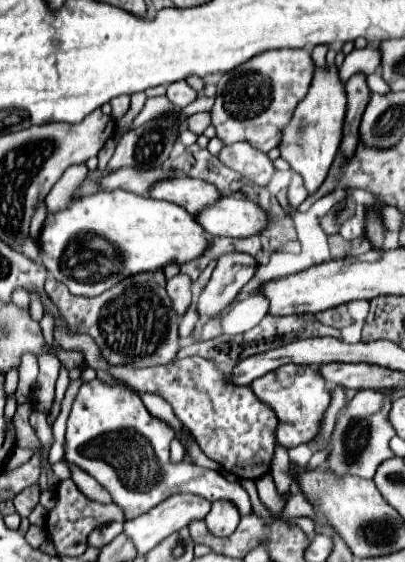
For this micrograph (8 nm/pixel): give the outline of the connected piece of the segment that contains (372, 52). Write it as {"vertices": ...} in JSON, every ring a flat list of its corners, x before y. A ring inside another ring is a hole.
{"vertices":[[366,47,366,49,354,49,350,55,346,55,344,63,338,67,338,77,342,83,346,83,354,73,372,75,380,67,380,49,378,47]]}

